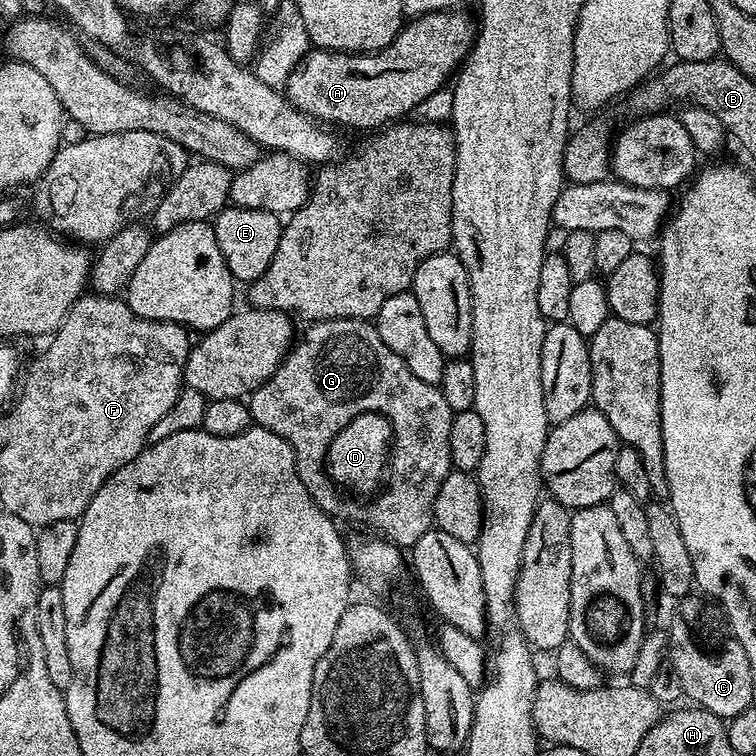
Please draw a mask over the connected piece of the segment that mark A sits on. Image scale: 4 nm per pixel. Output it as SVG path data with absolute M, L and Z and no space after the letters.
M460 11L431 12L415 17L411 22L405 23L400 33L390 42L390 46L386 46L381 52L327 52L324 48L309 51L290 74L286 85L288 101L298 111L325 126L341 124L344 128L380 130L389 122L407 117L420 102L435 91L443 89L453 79L454 73L463 65L472 49L477 25L473 17L471 20L466 13Z

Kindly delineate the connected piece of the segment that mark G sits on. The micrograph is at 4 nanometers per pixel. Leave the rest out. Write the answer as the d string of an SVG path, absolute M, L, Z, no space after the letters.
M317 320L309 323L308 328L304 332L304 337L297 339L293 343L289 353L280 361L278 370L272 377L262 386L258 386L247 397L246 403L252 422L255 427L265 428L274 434L278 434L282 438L286 438L286 442L290 442L290 446L296 452L296 467L300 469L300 477L306 485L311 485L312 475L316 471L325 467L325 460L328 456L328 447L330 447L332 439L338 434L343 427L363 412L378 412L389 420L392 427L392 441L390 447L390 459L387 461L386 483L379 489L378 495L373 499L372 505L364 504L359 508L356 504L343 504L340 500L323 500L319 501L320 509L328 513L333 520L343 522L349 520L352 524L365 524L368 528L373 528L373 533L379 534L389 544L396 545L401 550L410 550L414 546L414 542L418 542L418 538L422 538L422 534L431 532L434 527L432 515L434 514L434 498L438 494L438 486L442 486L442 482L448 477L448 473L453 471L452 459L450 458L450 422L454 413L450 410L450 406L446 406L446 398L442 398L442 390L439 386L430 382L422 382L422 378L414 378L414 374L410 374L410 366L406 366L406 362L402 362L402 358L398 358L398 354L394 354L394 350L390 350L390 346L386 346L386 342L382 342L382 338L378 338L378 330L375 323L366 320Z

